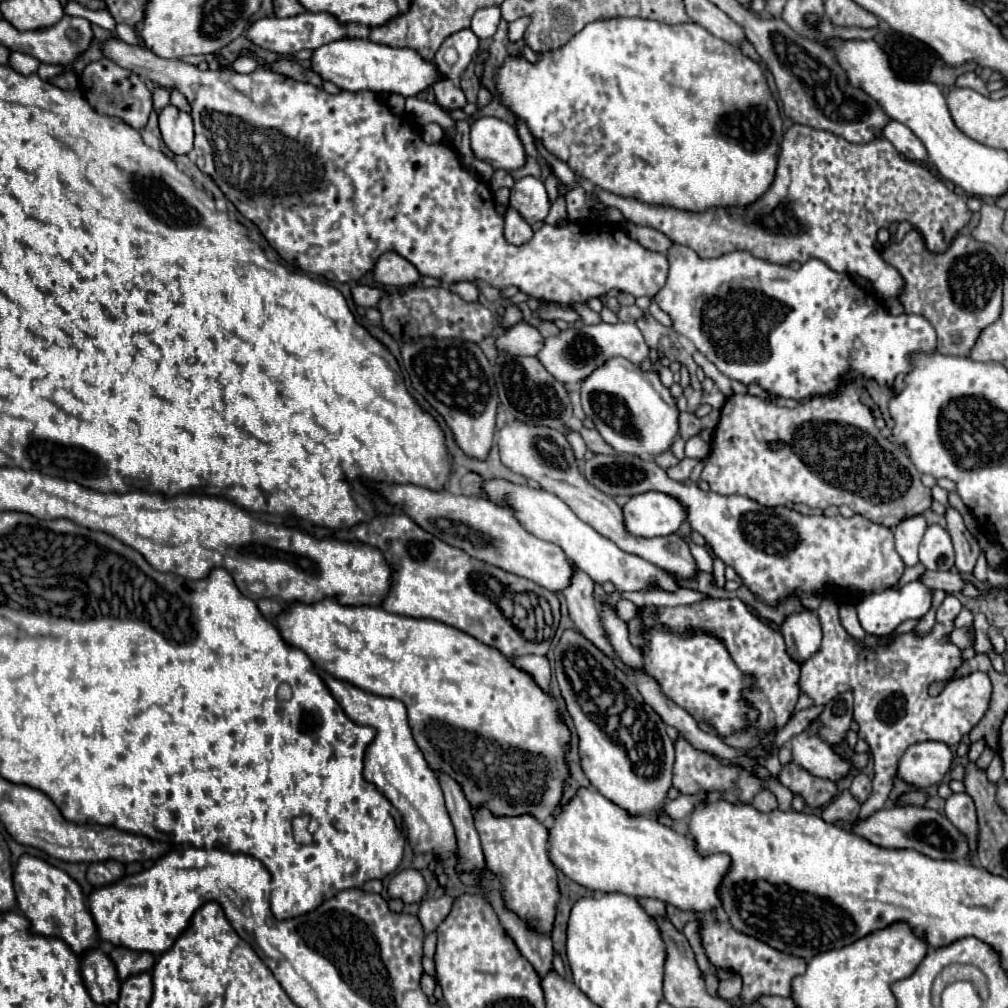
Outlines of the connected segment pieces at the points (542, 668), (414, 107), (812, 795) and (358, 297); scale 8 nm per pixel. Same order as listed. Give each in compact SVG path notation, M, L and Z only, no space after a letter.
M514 655L514 657L508 657L508 661L534 677L536 685L542 689L542 691L550 691L550 677L552 677L552 669L550 669L550 663L546 657L542 655Z
M408 97L406 99L406 113L410 115L410 119L414 119L420 125L438 123L440 127L452 127L452 139L454 139L454 123L436 103L428 103L418 97Z
M794 763L784 765L784 769L778 775L778 781L786 785L792 793L800 793L810 807L820 807L836 797L838 789L832 781L820 779L814 775L808 775L802 767L796 767Z
M356 285L352 289L352 297L354 302L360 307L376 307L376 303L380 301L380 295L386 295L384 291L376 289L376 287L364 287L364 285Z

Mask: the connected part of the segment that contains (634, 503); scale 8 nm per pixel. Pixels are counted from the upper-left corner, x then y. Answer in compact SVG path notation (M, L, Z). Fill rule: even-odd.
M648 491L630 497L622 505L624 527L636 537L664 537L684 523L684 505L670 495Z

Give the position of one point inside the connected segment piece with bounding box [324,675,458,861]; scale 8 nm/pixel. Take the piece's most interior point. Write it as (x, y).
(394, 763)

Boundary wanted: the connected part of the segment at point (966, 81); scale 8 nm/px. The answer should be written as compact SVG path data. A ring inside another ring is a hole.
M964 73L956 79L956 87L970 87L982 95L990 95L988 89L986 89L986 83L976 75L976 73Z

